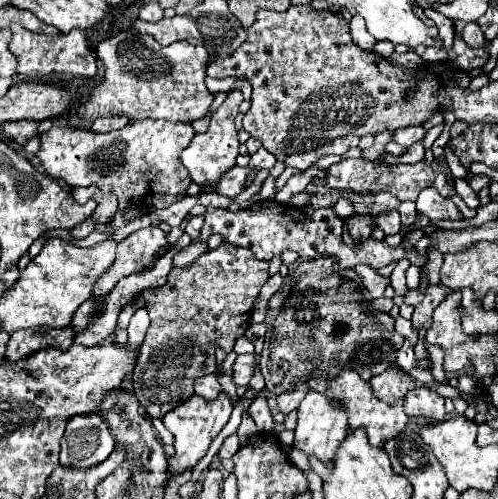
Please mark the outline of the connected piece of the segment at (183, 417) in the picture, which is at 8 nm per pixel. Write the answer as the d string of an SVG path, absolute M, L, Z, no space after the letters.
M220 393L218 399L214 401L206 401L200 395L192 395L188 401L174 407L170 413L162 417L164 427L174 435L174 449L176 449L176 455L168 459L168 475L194 467L206 455L212 439L228 423L232 409L234 409L234 403L232 403L232 397L228 397L228 393Z

